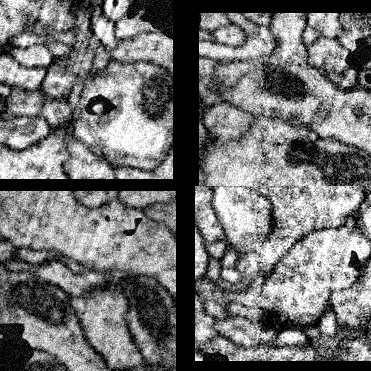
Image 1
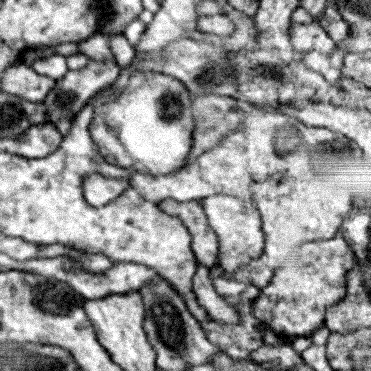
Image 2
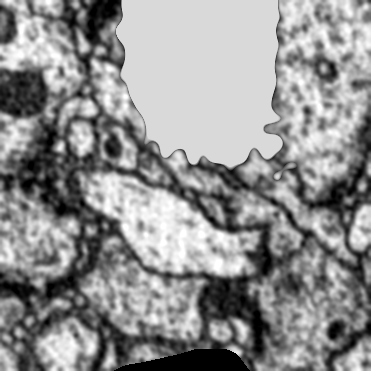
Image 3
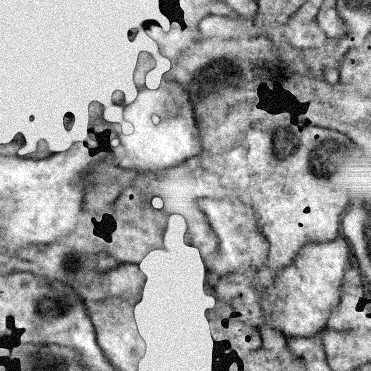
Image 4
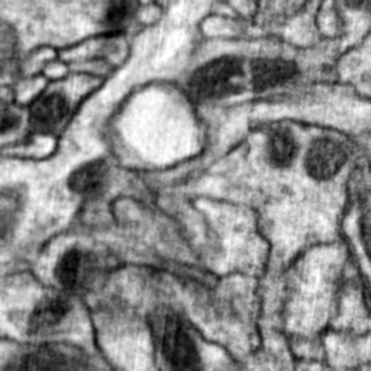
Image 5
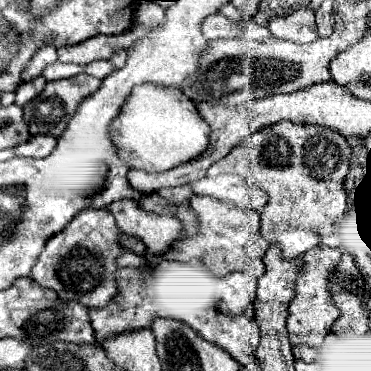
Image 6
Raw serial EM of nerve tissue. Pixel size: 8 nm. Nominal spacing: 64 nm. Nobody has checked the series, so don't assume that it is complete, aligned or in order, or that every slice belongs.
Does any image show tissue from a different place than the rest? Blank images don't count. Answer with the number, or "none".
3

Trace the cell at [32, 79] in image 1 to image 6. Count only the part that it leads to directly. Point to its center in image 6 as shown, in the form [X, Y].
[27, 91]

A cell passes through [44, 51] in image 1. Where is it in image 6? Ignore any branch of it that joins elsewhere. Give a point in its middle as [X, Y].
[57, 71]

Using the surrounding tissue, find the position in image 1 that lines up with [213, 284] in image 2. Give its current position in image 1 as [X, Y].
[222, 274]

